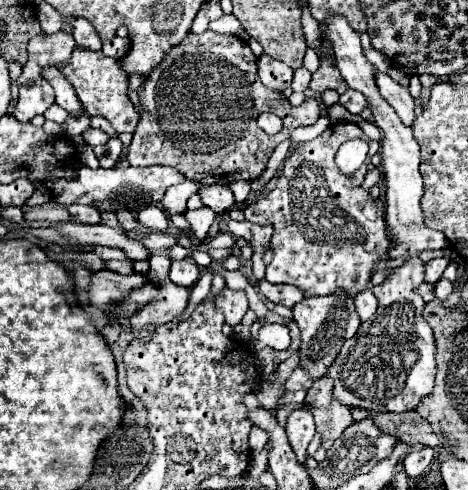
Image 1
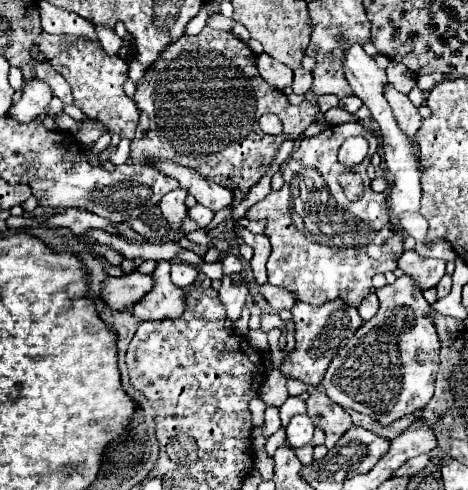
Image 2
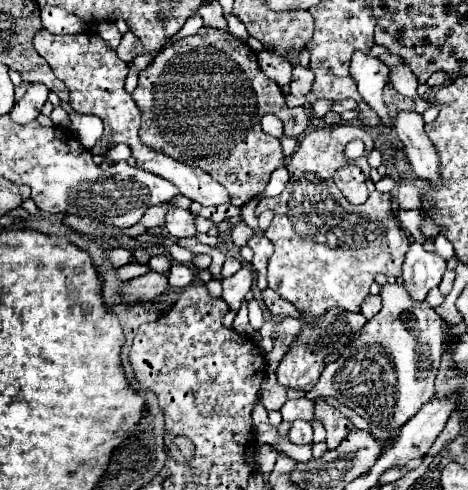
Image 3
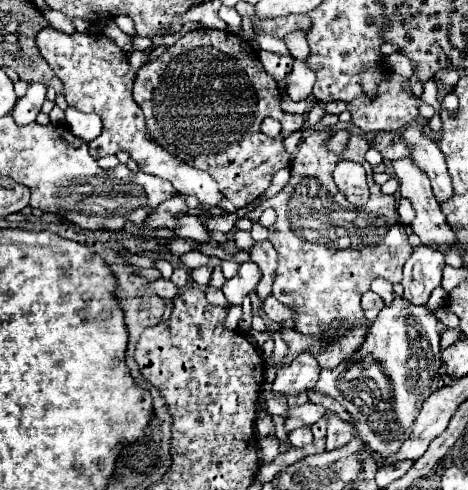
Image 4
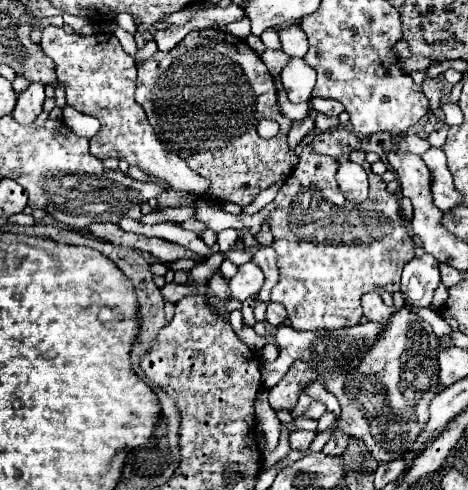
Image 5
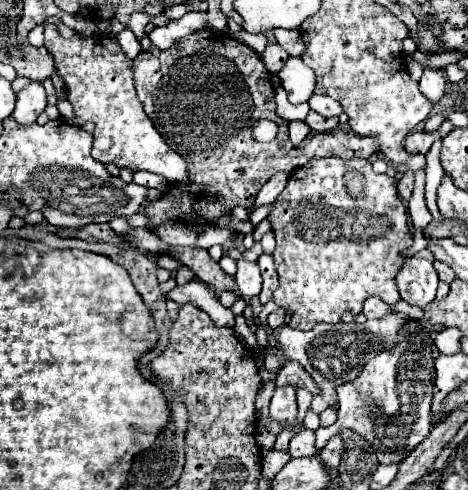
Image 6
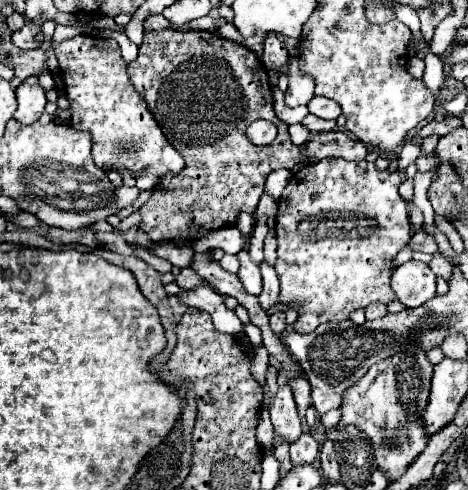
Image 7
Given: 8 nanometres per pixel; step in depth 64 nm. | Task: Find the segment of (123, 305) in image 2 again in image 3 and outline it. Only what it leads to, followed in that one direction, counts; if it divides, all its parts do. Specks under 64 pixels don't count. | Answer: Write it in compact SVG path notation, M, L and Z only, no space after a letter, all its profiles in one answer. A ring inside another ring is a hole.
M148 272L138 278L130 278L120 286L120 300L124 304L136 304L140 300L150 300L162 294L168 286L168 280L158 272Z

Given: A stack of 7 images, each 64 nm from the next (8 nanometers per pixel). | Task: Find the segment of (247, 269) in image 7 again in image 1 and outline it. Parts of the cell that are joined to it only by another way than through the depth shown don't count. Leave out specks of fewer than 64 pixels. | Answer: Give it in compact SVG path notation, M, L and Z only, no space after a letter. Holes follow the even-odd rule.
M224 288L224 292L216 298L216 302L218 302L220 312L224 312L226 324L232 328L236 324L240 324L242 316L248 312L248 300L246 300L244 292L232 292L232 290Z

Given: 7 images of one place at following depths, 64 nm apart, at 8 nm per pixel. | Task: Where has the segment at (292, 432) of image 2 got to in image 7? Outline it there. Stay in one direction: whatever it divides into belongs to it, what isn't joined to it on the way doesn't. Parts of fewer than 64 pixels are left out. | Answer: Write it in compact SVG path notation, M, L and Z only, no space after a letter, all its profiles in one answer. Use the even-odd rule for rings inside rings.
M304 432L300 436L300 440L290 444L290 458L292 464L306 464L306 462L314 462L318 456L318 442L314 438L312 432Z

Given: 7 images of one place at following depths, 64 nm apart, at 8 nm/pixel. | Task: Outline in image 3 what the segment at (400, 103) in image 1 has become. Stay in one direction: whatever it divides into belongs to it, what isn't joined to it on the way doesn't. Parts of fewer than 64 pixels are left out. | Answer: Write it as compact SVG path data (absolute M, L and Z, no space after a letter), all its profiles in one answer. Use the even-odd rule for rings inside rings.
M408 110L398 112L398 116L394 118L394 130L398 140L406 148L414 174L418 178L428 178L432 184L438 184L440 180L438 164L436 164L438 156L432 142L424 134L422 116L418 112L408 112Z

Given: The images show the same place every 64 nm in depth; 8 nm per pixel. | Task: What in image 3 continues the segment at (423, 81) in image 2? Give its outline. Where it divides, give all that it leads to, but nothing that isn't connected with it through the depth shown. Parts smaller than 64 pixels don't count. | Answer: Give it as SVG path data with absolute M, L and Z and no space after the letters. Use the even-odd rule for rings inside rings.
M442 71L435 72L424 84L418 86L418 94L424 94L428 89L441 86L445 84L447 80L450 80L450 74Z

